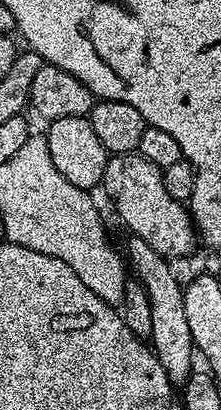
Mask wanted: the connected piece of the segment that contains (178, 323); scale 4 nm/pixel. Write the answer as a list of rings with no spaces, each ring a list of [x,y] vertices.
[[[135,237],[129,240],[127,258],[130,260],[131,274],[143,285],[150,297],[150,318],[154,324],[150,346],[158,357],[158,365],[166,369],[169,382],[173,385],[183,385],[194,370],[194,364],[192,364],[194,344],[190,337],[190,324],[186,321],[184,288],[181,280],[176,280],[176,275],[172,272],[173,264],[165,256],[150,249],[146,241]]]

